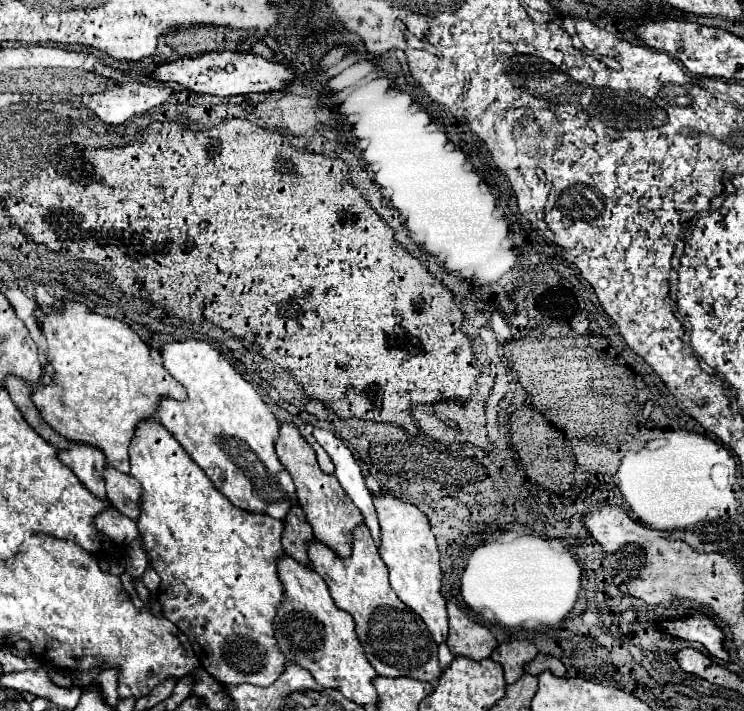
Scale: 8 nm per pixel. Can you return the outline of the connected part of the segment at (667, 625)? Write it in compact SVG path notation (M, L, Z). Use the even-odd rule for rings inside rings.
M694 611L690 617L682 617L682 619L676 619L676 621L662 621L660 627L666 633L682 637L686 641L698 641L714 657L728 661L728 653L726 653L726 649L722 645L722 639L724 639L722 631L708 617L704 617L702 613Z

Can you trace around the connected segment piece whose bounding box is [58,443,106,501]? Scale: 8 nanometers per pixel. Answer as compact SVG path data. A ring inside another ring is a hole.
M70 443L68 449L60 451L58 457L76 473L80 483L98 499L106 501L102 469L106 467L106 457L98 447L88 443Z

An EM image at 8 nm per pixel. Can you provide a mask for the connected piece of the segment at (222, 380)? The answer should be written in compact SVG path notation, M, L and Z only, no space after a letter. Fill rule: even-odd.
M188 339L188 341L170 341L160 349L164 367L174 379L188 391L184 401L176 401L172 397L164 397L158 403L158 419L164 427L178 439L178 443L190 453L190 457L204 469L210 481L216 485L220 493L224 493L236 507L252 513L266 513L276 519L284 519L288 509L296 505L294 483L288 471L282 467L274 453L274 439L278 435L280 423L262 401L258 391L244 381L238 369L234 369L220 351L216 351L208 341Z

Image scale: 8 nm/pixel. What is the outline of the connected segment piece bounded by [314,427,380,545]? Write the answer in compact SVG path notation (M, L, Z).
M314 427L314 439L322 445L322 449L330 455L336 471L334 475L338 477L342 489L346 491L346 495L354 501L354 505L362 511L364 515L364 523L368 525L376 545L380 543L380 527L378 527L378 519L376 519L376 509L372 505L372 497L370 491L364 485L364 477L360 471L360 465L356 463L352 451L342 443L342 439L338 439L332 431L322 429L322 427Z

